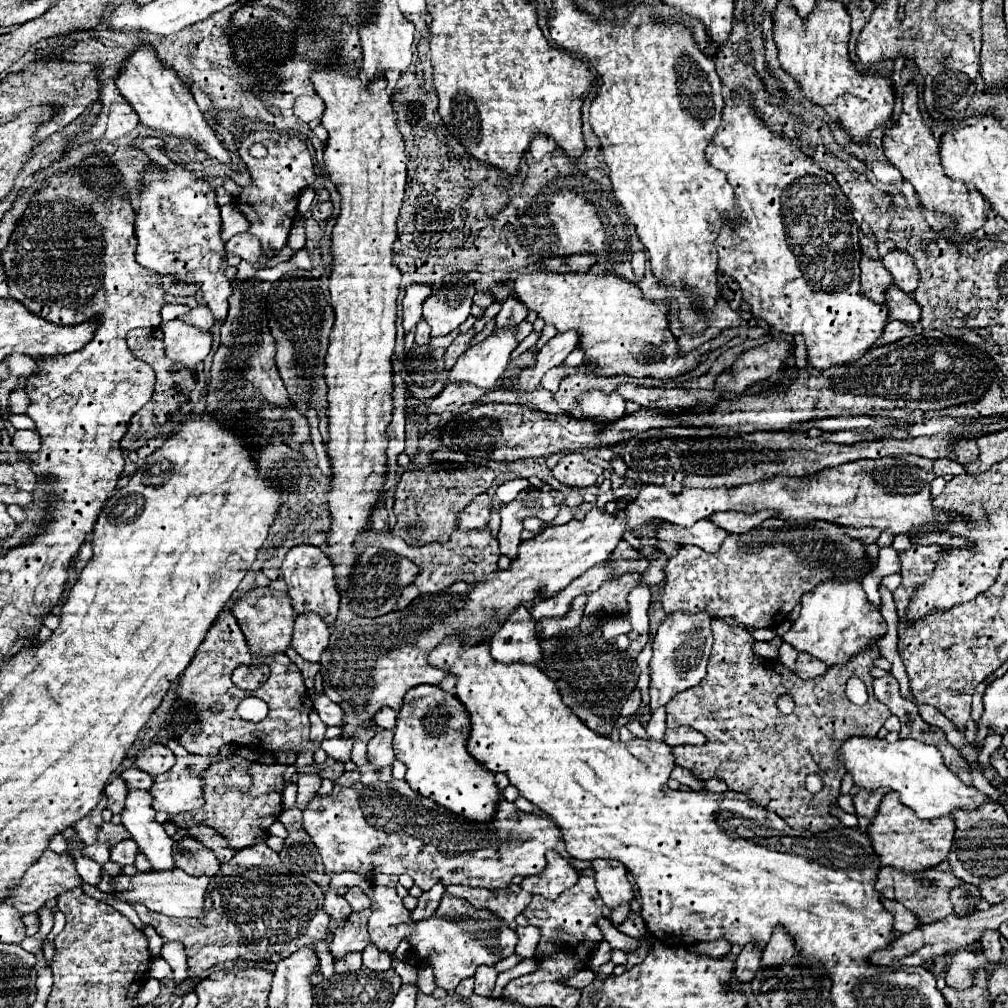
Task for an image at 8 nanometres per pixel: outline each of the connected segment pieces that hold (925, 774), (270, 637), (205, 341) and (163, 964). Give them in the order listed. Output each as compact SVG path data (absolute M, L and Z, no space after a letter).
M852 737L842 745L838 757L846 765L848 773L852 773L858 787L886 787L900 791L900 803L910 807L920 819L938 819L942 815L950 815L954 809L974 811L988 801L986 793L966 785L944 765L942 753L934 745L926 745L916 739L898 739L896 743L888 743L886 739Z
M252 587L238 599L232 607L232 615L236 617L242 633L246 635L250 653L256 655L272 655L276 651L286 651L292 641L292 625L294 625L294 609L290 605L288 593L270 589L270 587Z
M180 319L166 321L160 325L164 331L164 343L166 353L170 359L184 363L184 365L196 365L206 359L212 347L212 333L198 329L194 325L188 325Z
M162 957L153 958L150 963L149 978L162 980L172 973L170 965Z

